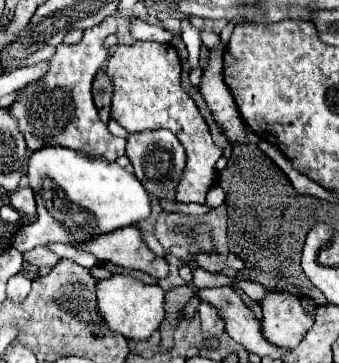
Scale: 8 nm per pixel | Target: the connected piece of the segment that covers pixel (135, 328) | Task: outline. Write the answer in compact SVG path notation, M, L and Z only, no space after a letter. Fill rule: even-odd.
M115 274L97 282L97 306L111 330L123 334L127 340L145 342L155 330L159 330L165 318L165 292L161 286L147 286L133 276Z

